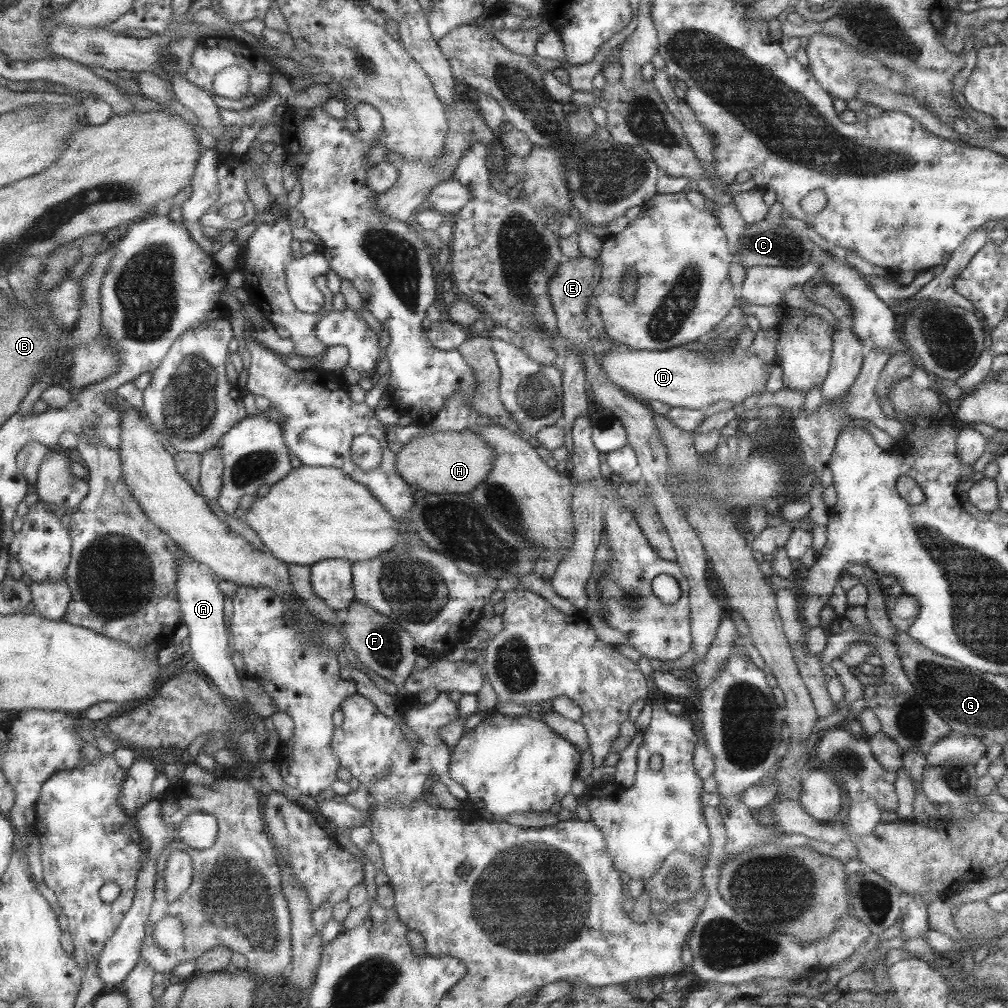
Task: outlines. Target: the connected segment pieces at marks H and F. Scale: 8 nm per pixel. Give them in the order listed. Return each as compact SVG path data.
M472 429L461 432L426 432L409 444L403 445L397 454L398 473L412 484L415 490L425 490L433 494L471 494L481 483L486 482L496 463L495 449Z
M353 601L347 608L343 631L348 646L356 658L379 676L390 680L395 685L404 684L415 670L415 662L421 654L414 636L399 625L390 616L374 609L371 605Z

